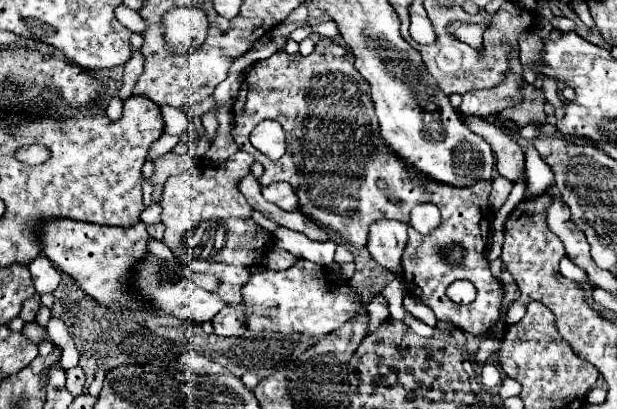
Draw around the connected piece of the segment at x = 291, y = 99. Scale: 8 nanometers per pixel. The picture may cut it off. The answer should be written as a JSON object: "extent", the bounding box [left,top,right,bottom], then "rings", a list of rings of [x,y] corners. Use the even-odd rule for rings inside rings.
{"extent":[231,39,505,337],"rings":[[[327,39],[317,41],[313,53],[307,57],[301,53],[289,55],[281,49],[247,69],[233,103],[235,129],[231,135],[241,151],[249,151],[265,167],[259,179],[263,187],[273,181],[291,183],[293,189],[297,189],[301,211],[337,233],[357,251],[367,249],[367,233],[373,221],[397,219],[409,225],[409,213],[417,203],[435,203],[443,215],[441,227],[431,235],[421,235],[409,225],[409,241],[403,253],[405,289],[411,297],[419,297],[439,321],[451,321],[477,337],[493,333],[505,291],[501,281],[489,271],[489,261],[485,259],[485,245],[493,223],[493,211],[487,203],[491,181],[479,181],[471,187],[453,187],[411,169],[383,143],[375,105],[369,95],[367,79],[355,69],[353,55],[345,47]],[[261,119],[283,123],[289,133],[289,151],[279,161],[261,155],[249,141],[251,129],[259,125]],[[301,123],[307,123],[307,137],[303,135],[303,141],[297,129]],[[377,181],[385,181],[387,187],[379,189]],[[387,193],[399,197],[399,201],[391,201]],[[449,243],[461,243],[467,251],[463,267],[459,269],[451,269],[439,255]],[[451,279],[469,279],[477,289],[477,299],[471,305],[453,303],[447,297]]]}

